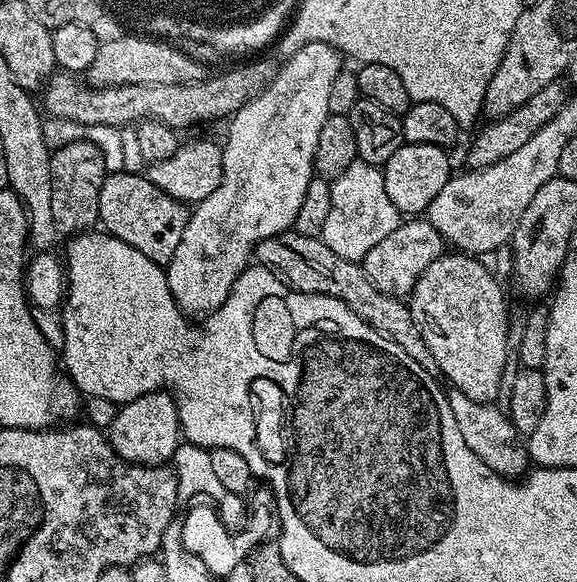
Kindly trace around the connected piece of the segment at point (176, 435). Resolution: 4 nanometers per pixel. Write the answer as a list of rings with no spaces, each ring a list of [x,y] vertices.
[[[156,390],[139,396],[134,402],[124,403],[107,429],[107,437],[113,451],[125,462],[137,462],[141,466],[166,465],[183,441],[177,401],[172,394]]]

